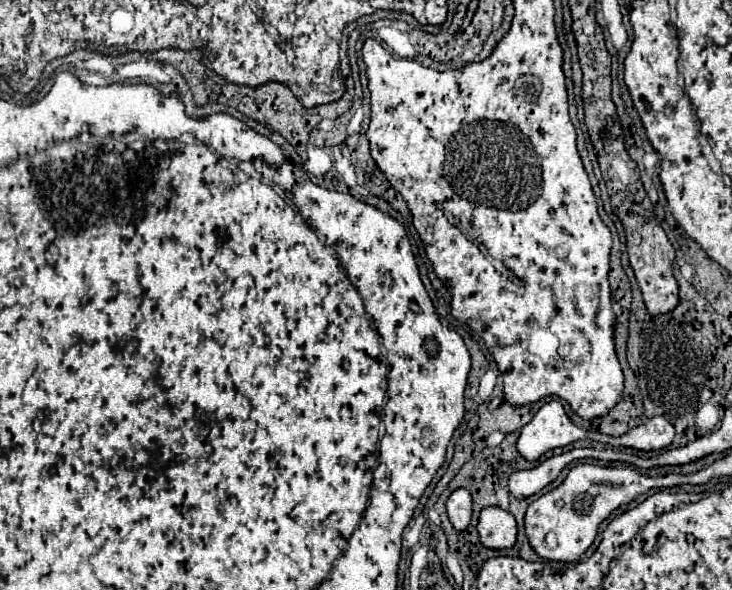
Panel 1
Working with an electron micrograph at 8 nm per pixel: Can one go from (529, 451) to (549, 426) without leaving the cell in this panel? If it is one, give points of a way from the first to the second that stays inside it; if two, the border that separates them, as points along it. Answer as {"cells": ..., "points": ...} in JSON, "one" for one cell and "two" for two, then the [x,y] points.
{"cells":"one","points":[[542,439]]}

